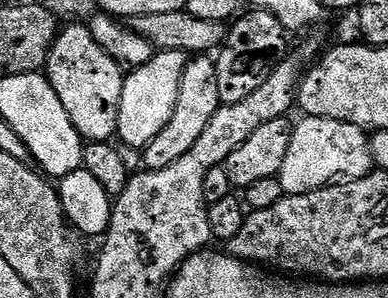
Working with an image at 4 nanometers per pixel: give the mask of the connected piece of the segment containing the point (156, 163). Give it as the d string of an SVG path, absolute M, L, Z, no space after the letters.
M208 55L189 58L186 69L182 73L182 85L178 89L174 117L166 121L166 129L162 129L162 133L158 133L154 141L150 141L143 147L143 166L149 171L166 169L166 165L174 165L178 157L190 153L190 149L194 149L194 141L202 137L206 125L210 125L210 120L214 117L214 113L218 113L221 105L218 97L218 73L215 58Z

